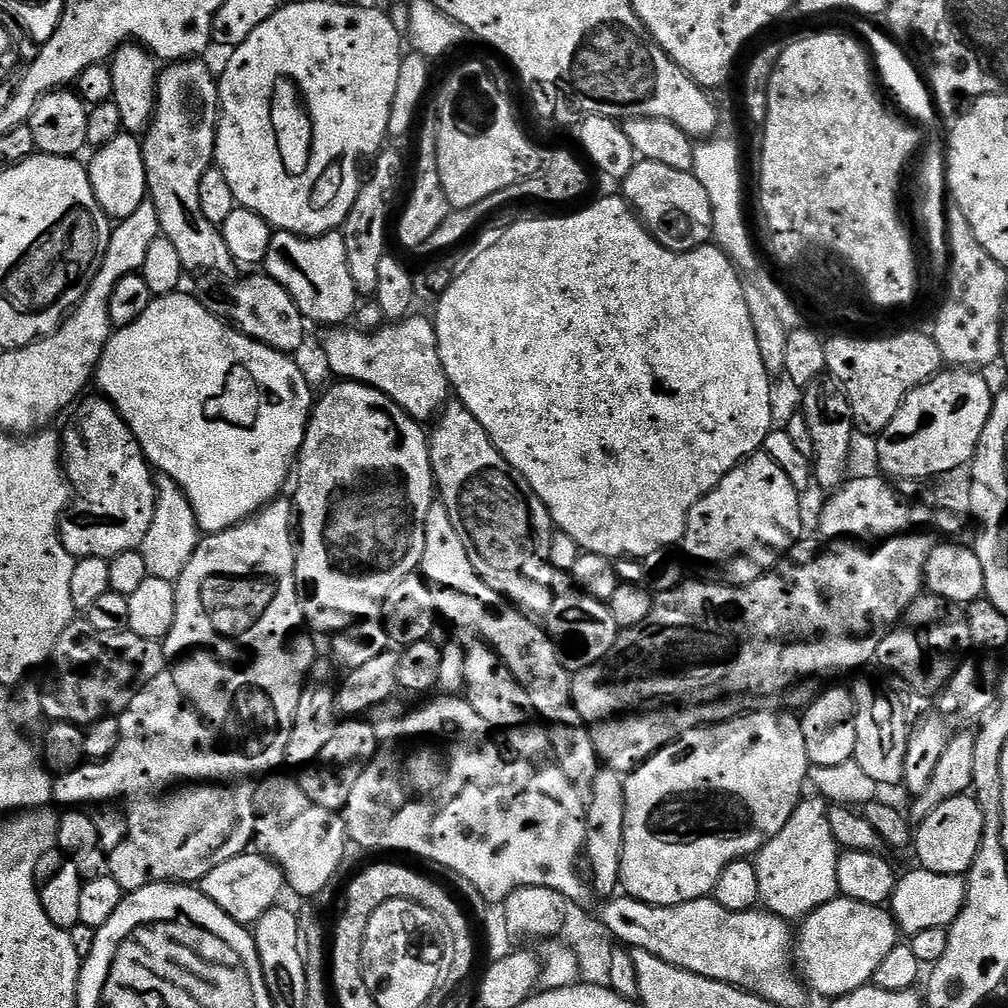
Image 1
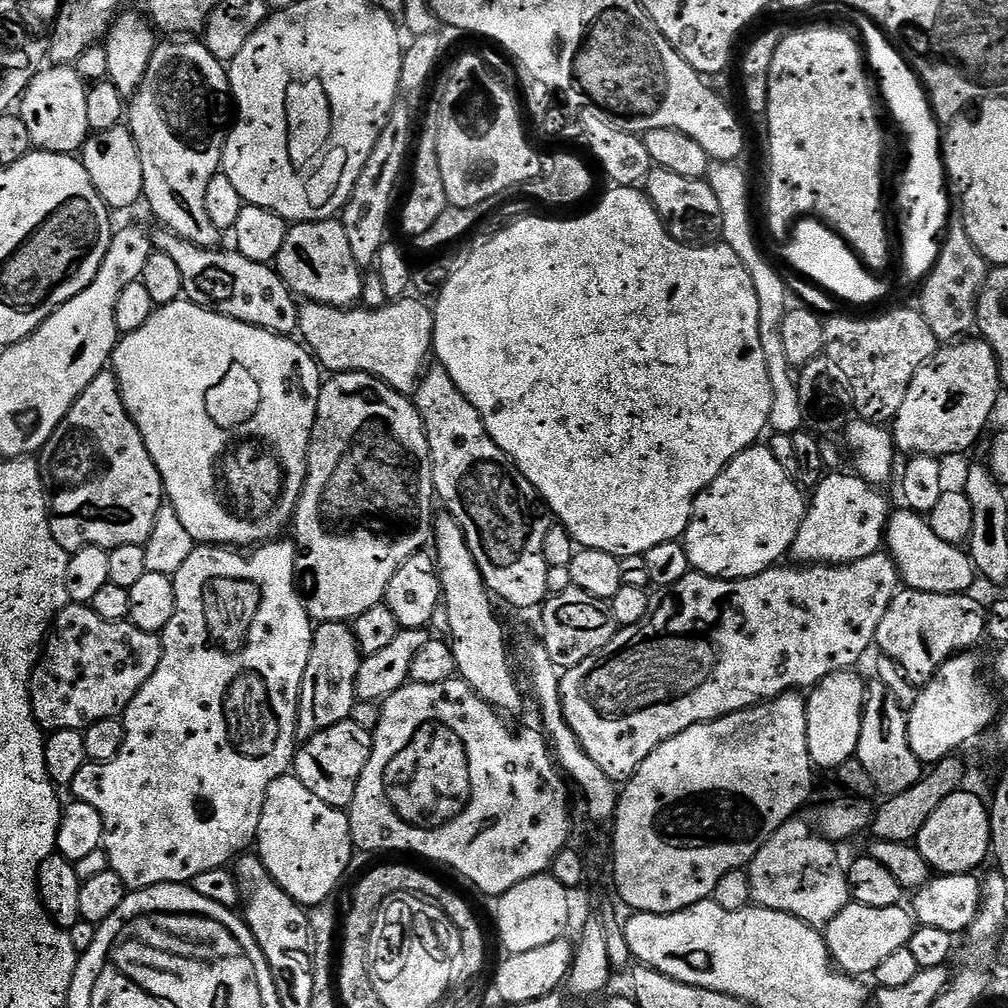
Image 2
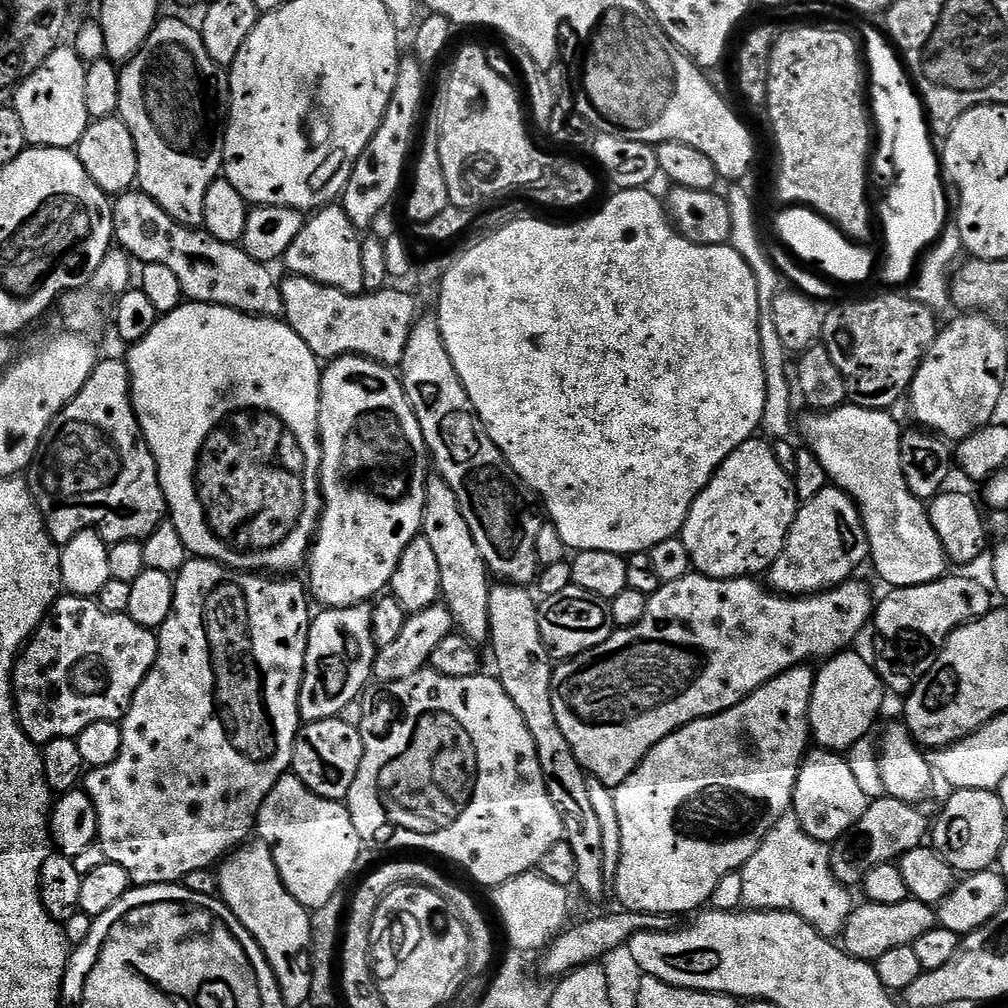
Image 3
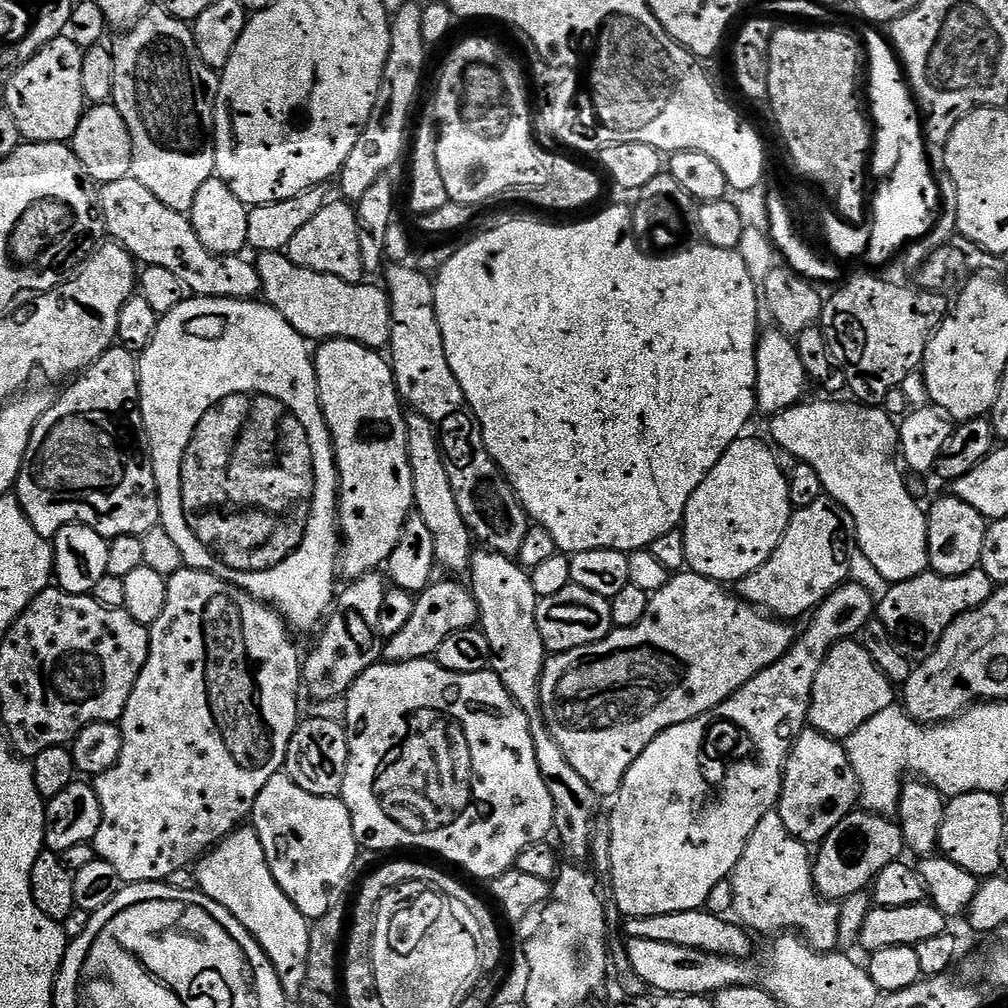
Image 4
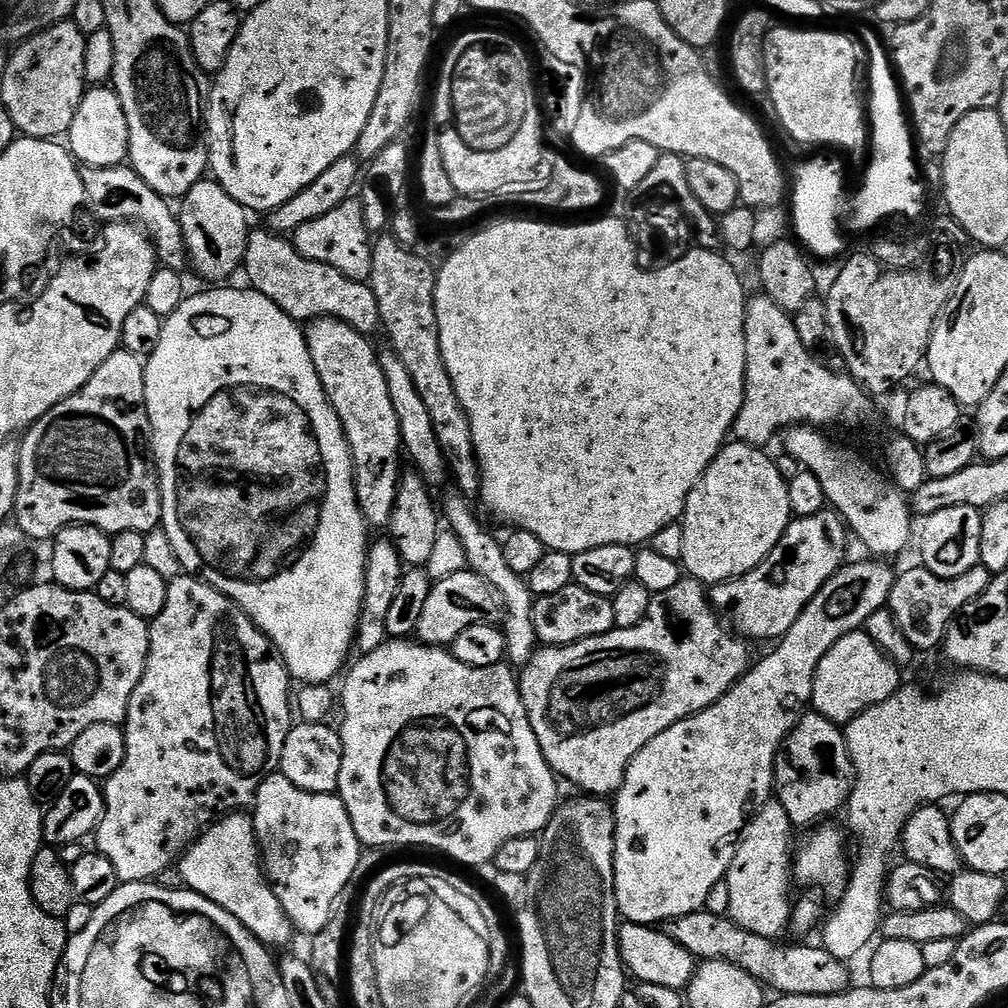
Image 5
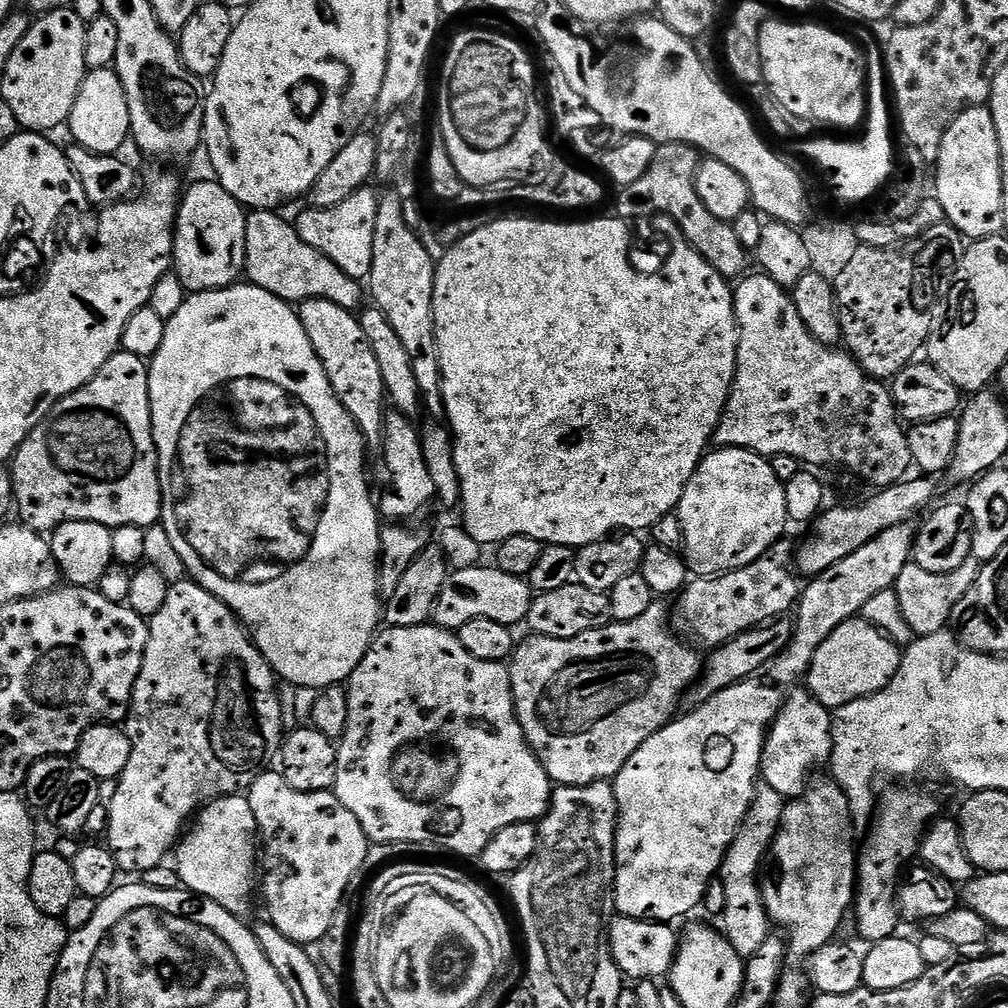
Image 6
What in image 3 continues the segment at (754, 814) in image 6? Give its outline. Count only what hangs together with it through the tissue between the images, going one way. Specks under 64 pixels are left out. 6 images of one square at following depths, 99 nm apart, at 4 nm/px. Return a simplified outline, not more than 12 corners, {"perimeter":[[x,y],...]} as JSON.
{"perimeter":[[778,821],[740,869],[752,910],[843,933],[854,901],[829,845]]}

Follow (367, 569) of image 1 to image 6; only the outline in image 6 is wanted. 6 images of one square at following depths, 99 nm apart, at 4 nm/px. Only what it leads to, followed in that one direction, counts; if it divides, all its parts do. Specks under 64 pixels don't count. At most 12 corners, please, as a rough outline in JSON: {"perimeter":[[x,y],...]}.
{"perimeter":[[314,298],[298,315],[365,441],[384,425],[378,358],[357,313]]}

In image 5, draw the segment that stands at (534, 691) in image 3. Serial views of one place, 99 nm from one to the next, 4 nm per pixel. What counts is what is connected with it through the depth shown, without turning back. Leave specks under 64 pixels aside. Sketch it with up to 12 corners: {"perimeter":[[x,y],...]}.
{"perimeter":[[452,488],[440,505],[468,562],[507,609],[505,657],[522,668],[538,644],[527,581],[507,565]]}

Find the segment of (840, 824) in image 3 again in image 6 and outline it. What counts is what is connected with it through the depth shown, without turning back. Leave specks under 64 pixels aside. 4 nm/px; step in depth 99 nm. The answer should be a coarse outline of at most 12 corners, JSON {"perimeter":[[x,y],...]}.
{"perimeter":[[807,687],[768,726],[760,780],[795,798],[831,759],[832,718]]}

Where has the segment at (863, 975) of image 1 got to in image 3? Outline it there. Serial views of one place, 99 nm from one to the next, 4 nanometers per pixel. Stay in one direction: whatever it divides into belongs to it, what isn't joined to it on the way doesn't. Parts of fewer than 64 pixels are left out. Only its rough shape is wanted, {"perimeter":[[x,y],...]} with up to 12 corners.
{"perimeter":[[911,898],[853,907],[848,955],[875,962],[937,927],[936,908]]}

